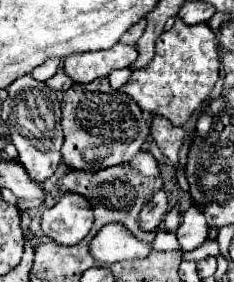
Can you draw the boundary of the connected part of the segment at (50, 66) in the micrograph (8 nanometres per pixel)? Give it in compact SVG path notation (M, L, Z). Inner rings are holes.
M50 58L50 60L46 60L42 66L38 66L34 72L32 72L32 78L34 80L40 80L40 82L46 82L56 70L58 70L58 66L60 66L60 58Z

